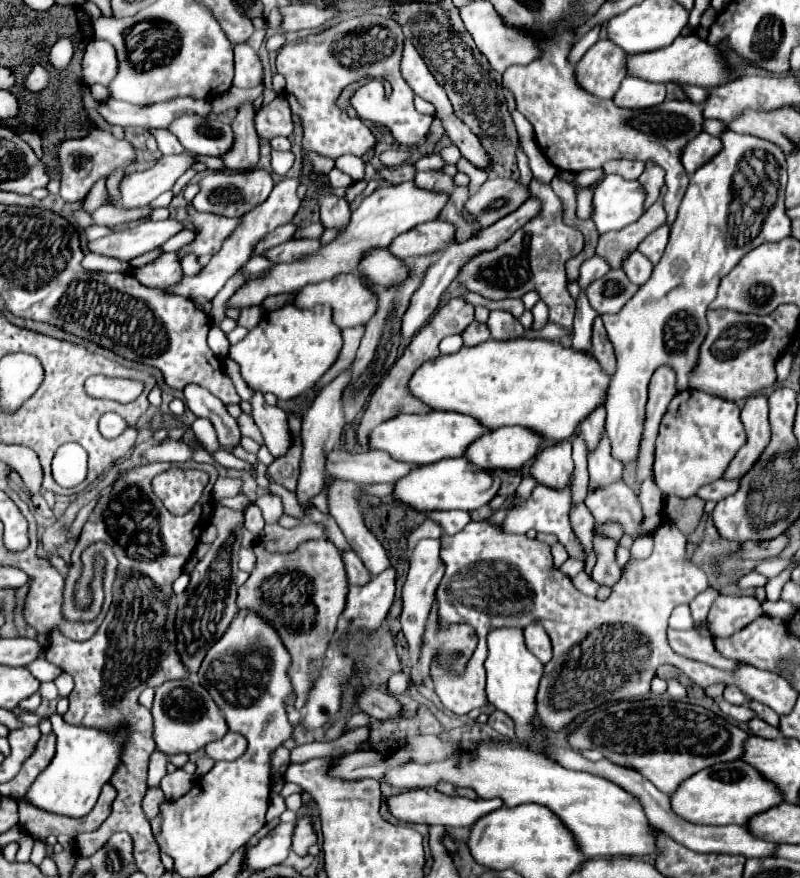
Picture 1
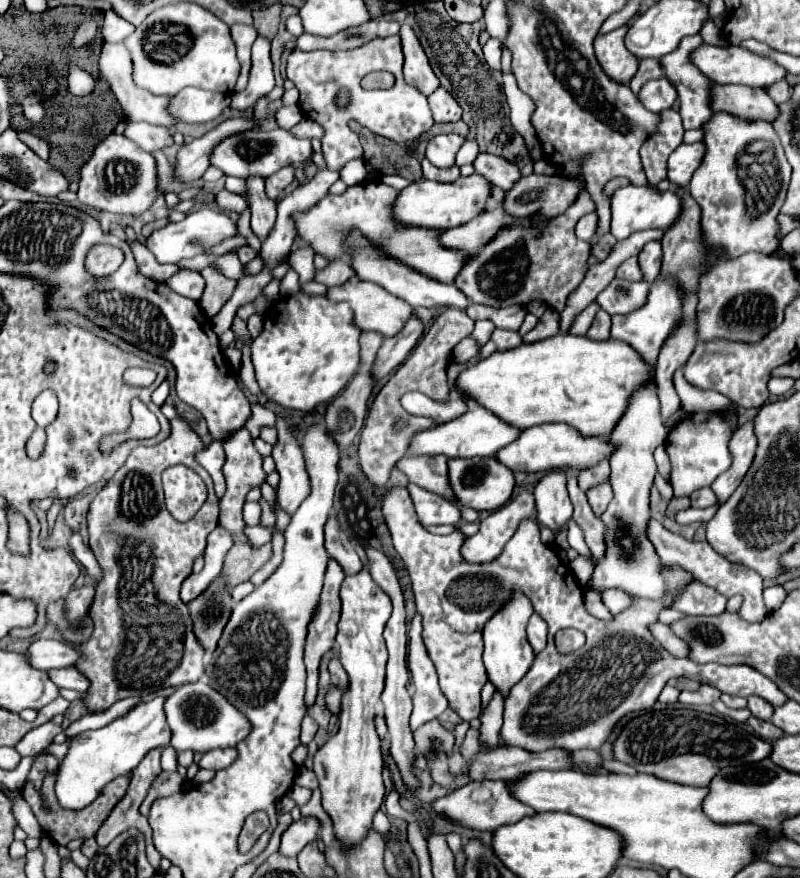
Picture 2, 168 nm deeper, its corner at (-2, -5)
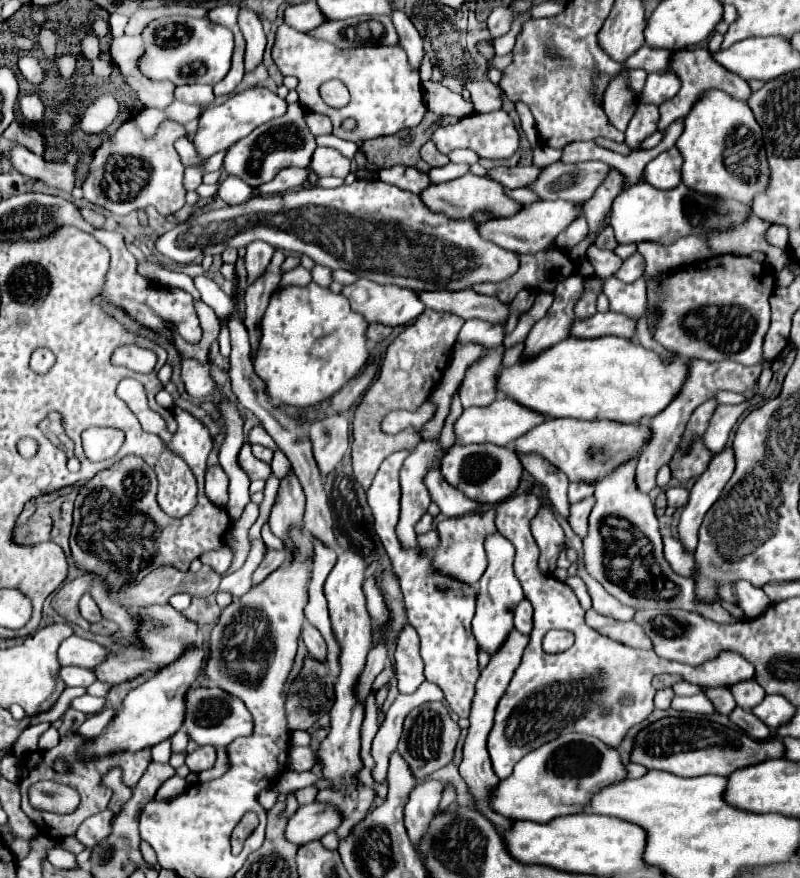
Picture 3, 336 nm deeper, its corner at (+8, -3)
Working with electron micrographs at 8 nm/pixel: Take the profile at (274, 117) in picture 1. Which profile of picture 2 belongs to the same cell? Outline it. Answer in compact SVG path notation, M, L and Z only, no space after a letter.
M303 118L295 128L293 134L297 134L299 138L323 138L323 126L317 122L313 122L311 118Z

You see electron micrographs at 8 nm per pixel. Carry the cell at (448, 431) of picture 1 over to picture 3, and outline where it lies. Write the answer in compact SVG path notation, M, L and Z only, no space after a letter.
M497 398L493 404L483 406L483 408L467 408L463 414L455 420L453 434L457 444L497 444L497 446L509 446L517 436L523 436L537 424L541 424L545 416L537 412L529 412L527 408L521 408L509 398Z

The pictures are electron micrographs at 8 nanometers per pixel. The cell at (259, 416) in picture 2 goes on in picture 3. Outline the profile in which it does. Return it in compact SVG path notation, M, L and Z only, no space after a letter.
M259 424L259 426L253 426L253 428L249 430L247 438L249 438L251 444L263 444L263 446L267 446L267 448L271 448L271 450L277 448L277 444L271 440L271 436L265 432L265 428L261 428L261 424Z

